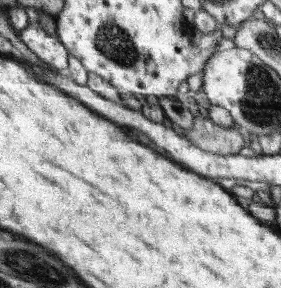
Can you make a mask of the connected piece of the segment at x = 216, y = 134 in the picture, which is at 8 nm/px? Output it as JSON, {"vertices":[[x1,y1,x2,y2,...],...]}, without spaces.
{"vertices":[[199,114,193,127,184,133,196,146,221,156,239,154,245,145,244,131,233,125,223,127,215,123,210,116]]}

